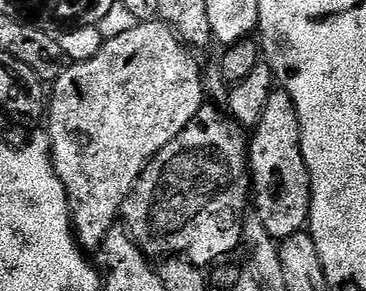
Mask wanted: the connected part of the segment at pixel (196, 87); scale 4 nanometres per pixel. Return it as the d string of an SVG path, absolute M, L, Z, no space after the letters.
M159 18L145 20L138 22L126 34L105 39L104 44L98 50L98 54L94 54L94 58L90 58L86 62L78 62L77 64L69 63L61 71L60 77L51 85L50 103L46 108L46 121L48 120L46 139L50 145L52 165L56 168L58 178L68 195L68 211L72 214L72 227L81 249L89 250L88 248L92 248L92 250L99 250L101 248L106 234L110 234L110 230L117 227L118 217L121 215L124 203L128 201L128 197L136 189L136 183L139 182L140 175L148 168L148 163L152 160L152 157L158 155L174 138L178 138L178 134L182 134L182 130L195 118L198 110L205 107L204 76L200 73L199 62L191 54L193 55L189 45L185 44L172 31L169 24L164 23Z

